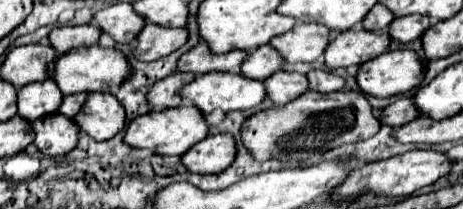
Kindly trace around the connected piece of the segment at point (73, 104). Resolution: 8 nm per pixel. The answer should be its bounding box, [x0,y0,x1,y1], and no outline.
[59,94,87,118]

